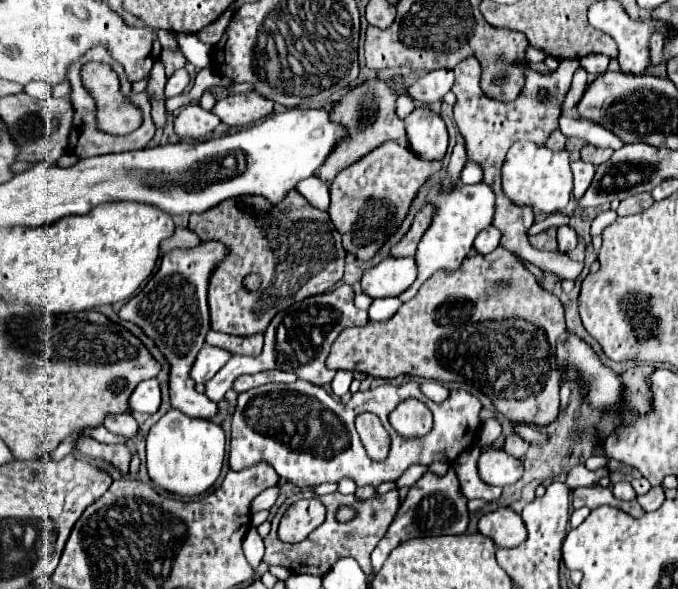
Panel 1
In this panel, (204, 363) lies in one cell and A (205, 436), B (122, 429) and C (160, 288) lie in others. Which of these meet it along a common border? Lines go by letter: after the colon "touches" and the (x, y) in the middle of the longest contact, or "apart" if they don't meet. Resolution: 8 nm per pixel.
A: apart
B: apart
C: touches (193, 363)

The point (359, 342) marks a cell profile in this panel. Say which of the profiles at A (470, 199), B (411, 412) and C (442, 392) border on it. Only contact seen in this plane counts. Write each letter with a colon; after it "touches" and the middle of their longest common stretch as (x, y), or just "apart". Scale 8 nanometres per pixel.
A: touches (431, 275)
B: apart
C: touches (435, 380)

